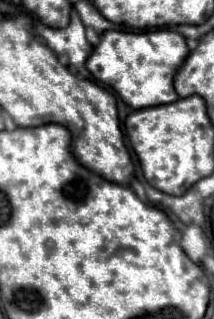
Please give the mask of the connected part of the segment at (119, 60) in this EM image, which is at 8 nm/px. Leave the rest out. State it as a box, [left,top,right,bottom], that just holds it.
[87,30,189,108]

